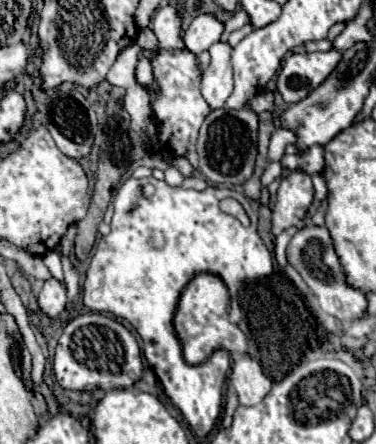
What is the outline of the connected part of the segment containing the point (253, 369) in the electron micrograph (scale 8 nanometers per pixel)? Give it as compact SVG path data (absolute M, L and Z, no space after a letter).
M236 357L228 387L238 395L240 405L258 405L270 391L272 383L264 375L260 363L252 357Z

